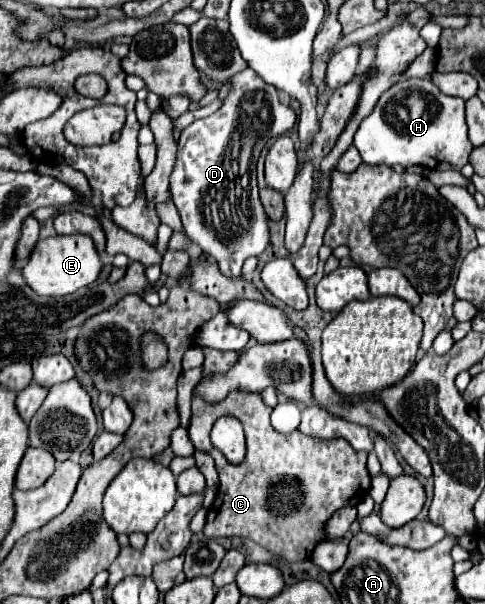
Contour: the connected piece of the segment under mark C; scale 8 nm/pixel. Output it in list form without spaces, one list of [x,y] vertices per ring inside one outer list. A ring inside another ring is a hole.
[[[232,391],[224,401],[216,405],[206,405],[200,399],[192,399],[192,419],[188,427],[188,437],[198,451],[204,451],[214,457],[216,471],[220,475],[218,495],[208,509],[208,521],[204,527],[204,535],[210,539],[218,537],[248,537],[268,549],[270,553],[284,557],[286,561],[304,561],[312,555],[314,547],[324,541],[324,523],[330,515],[346,505],[358,505],[368,489],[370,475],[366,471],[366,453],[358,453],[350,447],[346,439],[312,439],[302,431],[292,431],[288,435],[280,435],[270,425],[270,407],[260,399],[258,393]],[[222,415],[232,415],[242,421],[246,433],[246,457],[242,463],[230,463],[222,451],[218,451],[210,441],[210,429],[214,421]]]

